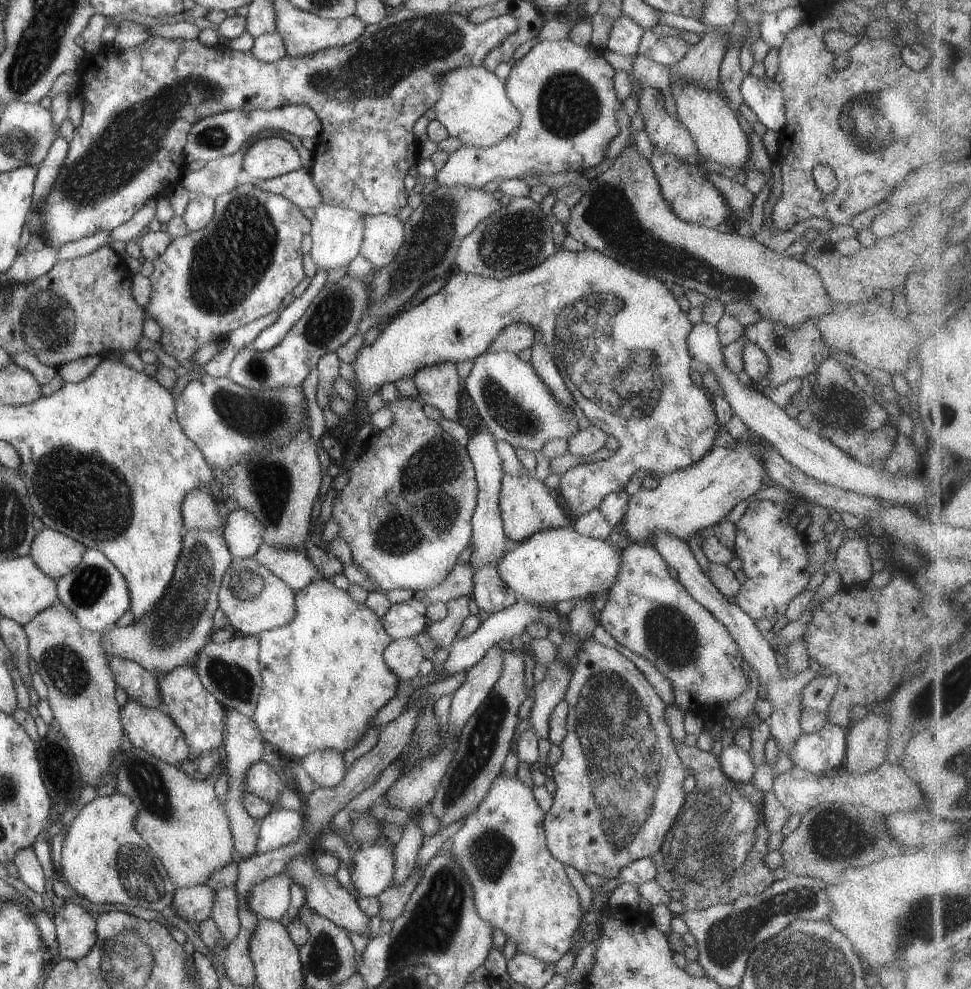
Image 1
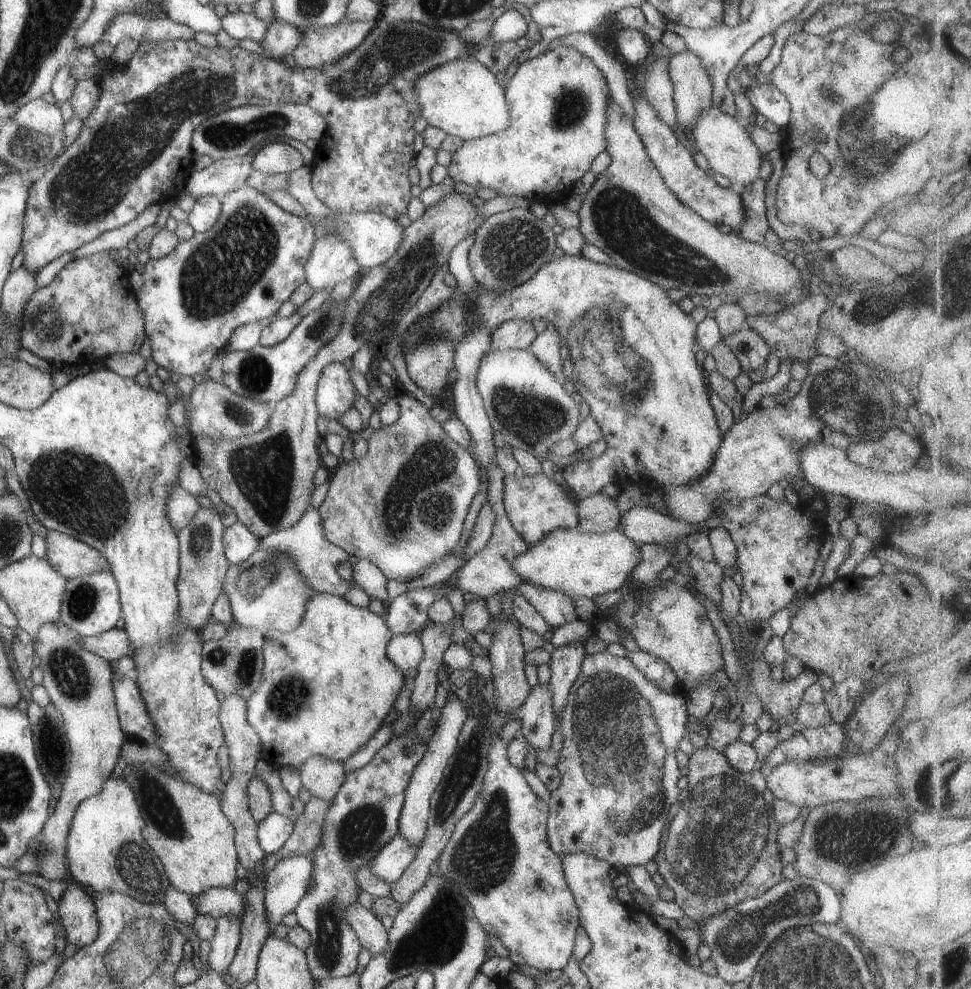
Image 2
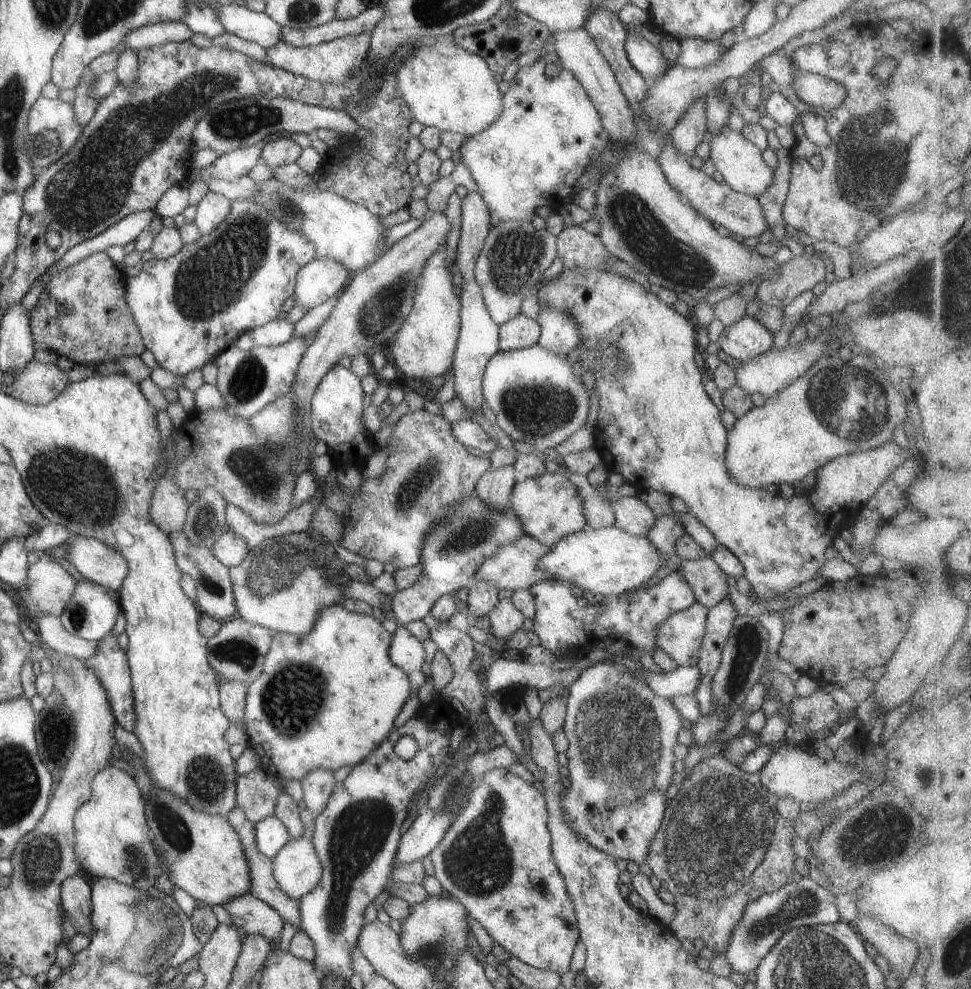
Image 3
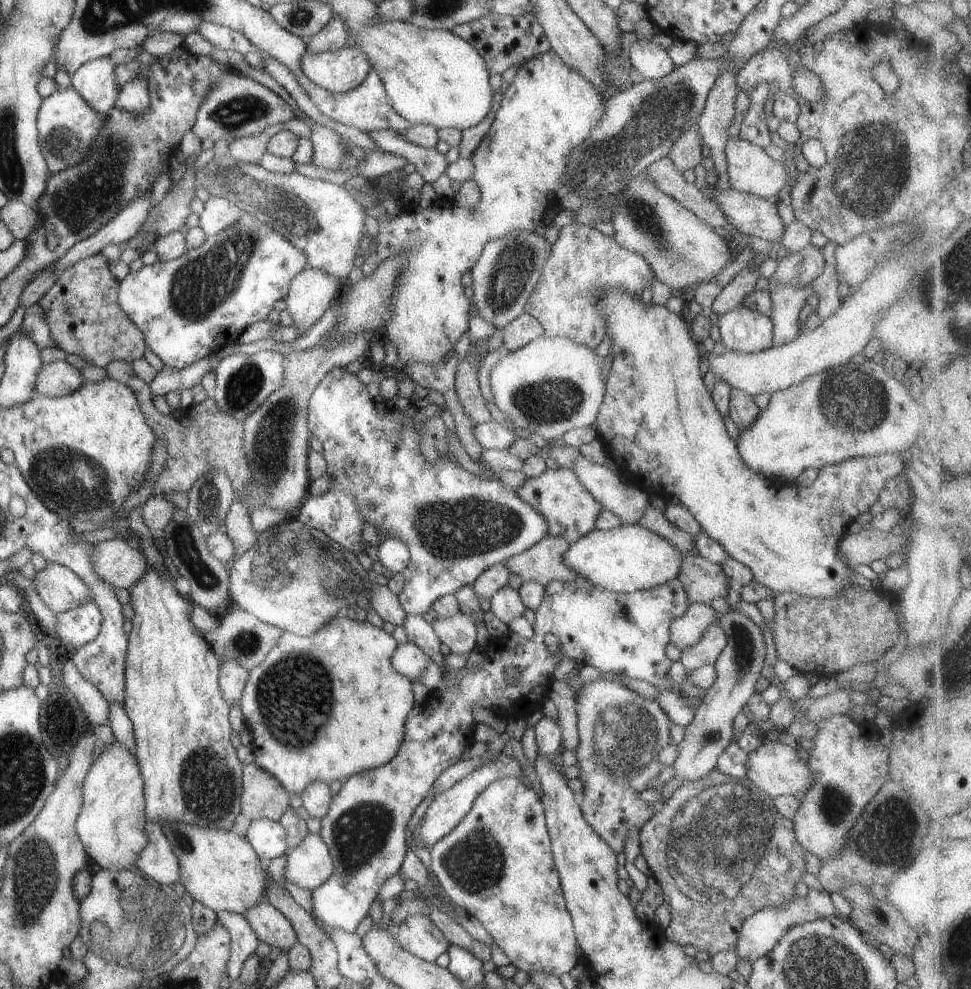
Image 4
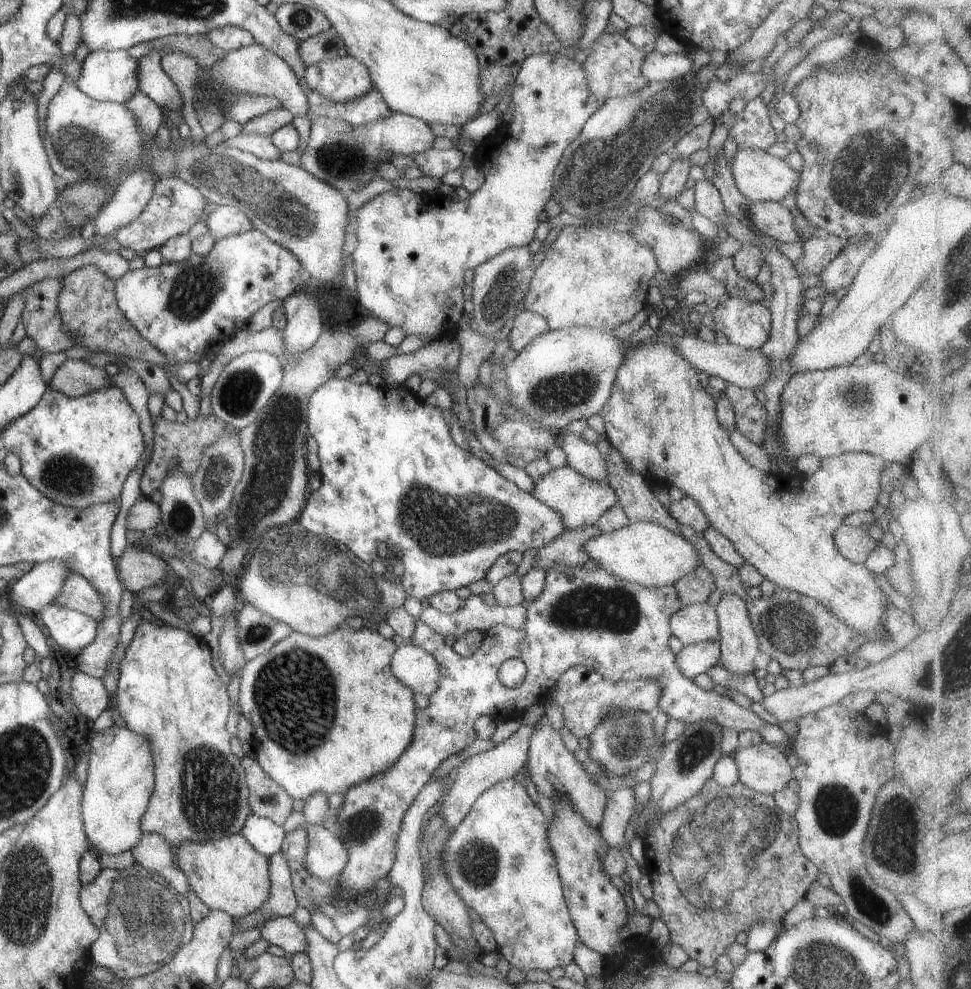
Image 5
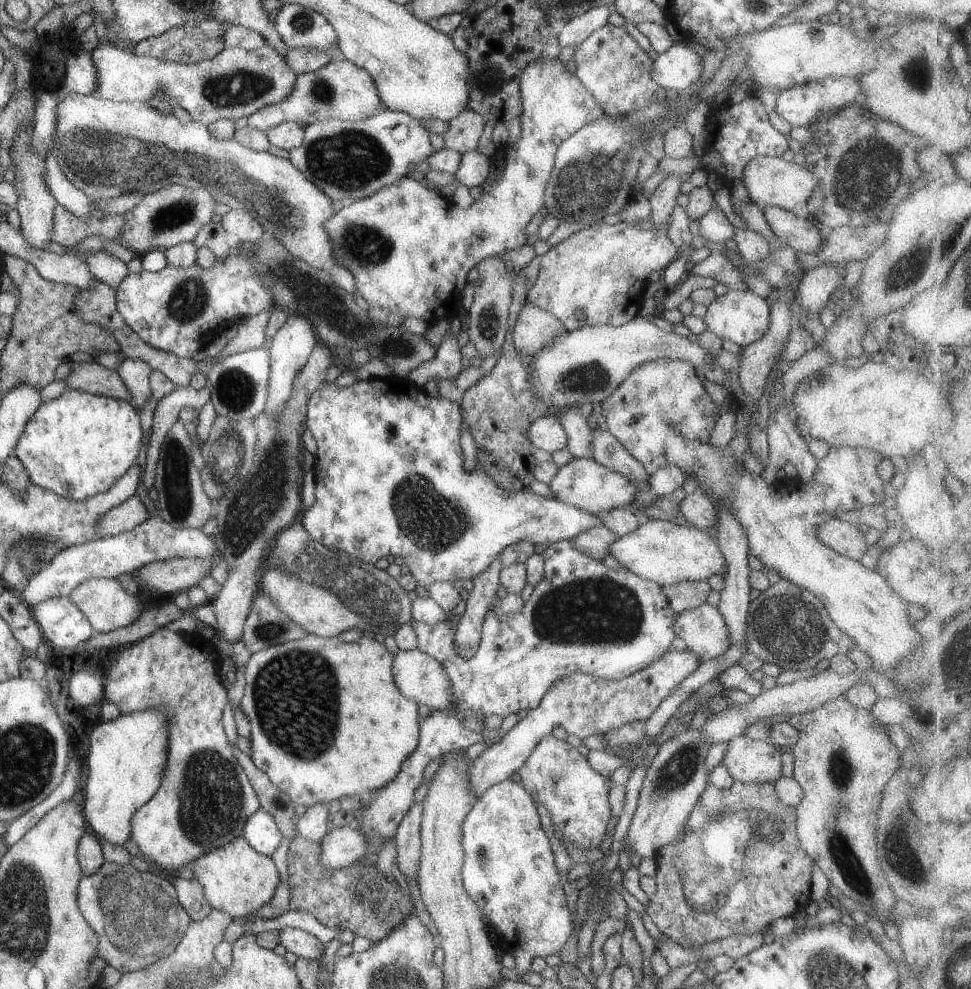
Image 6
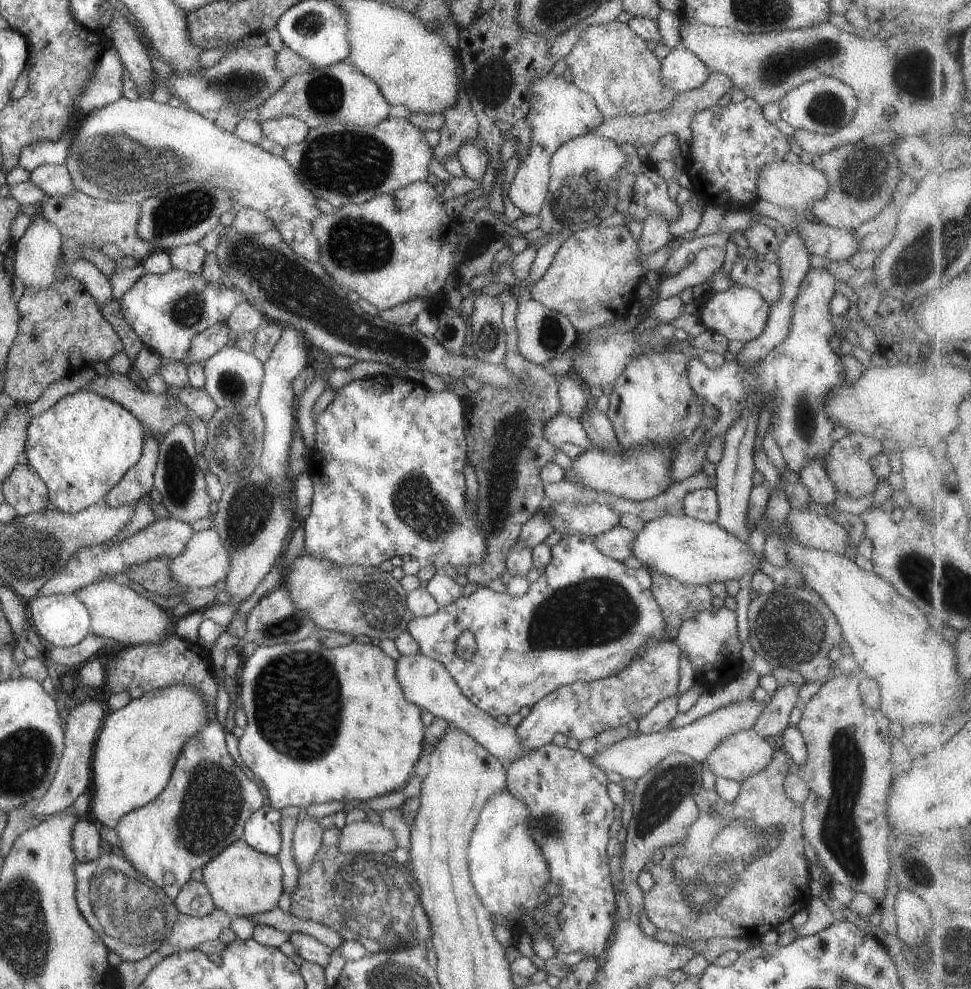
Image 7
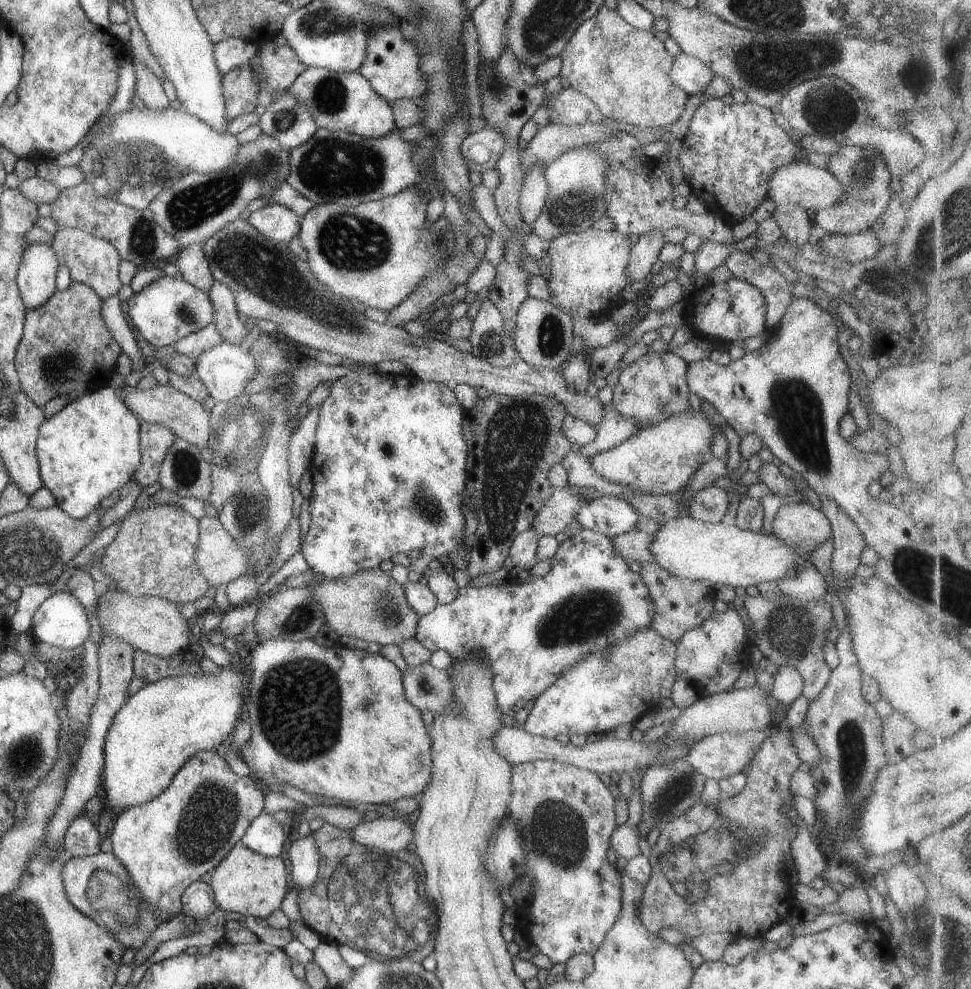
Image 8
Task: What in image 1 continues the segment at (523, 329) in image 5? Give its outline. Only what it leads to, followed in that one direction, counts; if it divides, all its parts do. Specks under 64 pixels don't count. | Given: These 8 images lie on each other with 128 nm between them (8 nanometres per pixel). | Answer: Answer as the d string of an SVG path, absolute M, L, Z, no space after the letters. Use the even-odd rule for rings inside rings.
M514 323L495 336L495 339L489 344L488 352L511 352L519 354L522 351L529 350L533 345L534 329L524 323Z

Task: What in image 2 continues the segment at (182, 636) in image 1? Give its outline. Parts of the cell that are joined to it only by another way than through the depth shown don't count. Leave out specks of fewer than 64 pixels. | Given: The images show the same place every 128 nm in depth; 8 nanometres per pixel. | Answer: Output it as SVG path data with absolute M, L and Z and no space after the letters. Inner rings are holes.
M199 508L192 516L188 525L180 528L178 538L178 567L179 567L179 602L183 602L183 614L191 618L189 622L195 630L211 621L212 604L222 590L222 582L230 562L225 558L221 537L223 525L219 515L212 508ZM113 627L90 637L81 637L77 642L82 649L96 654L110 664L115 664L121 656L132 656L132 648L124 629Z

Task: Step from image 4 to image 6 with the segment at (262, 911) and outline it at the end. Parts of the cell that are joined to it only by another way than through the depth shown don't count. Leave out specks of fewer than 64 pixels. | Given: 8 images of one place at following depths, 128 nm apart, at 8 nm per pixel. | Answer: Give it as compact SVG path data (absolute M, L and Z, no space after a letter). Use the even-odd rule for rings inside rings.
M293 927L278 931L278 943L297 957L319 960L324 945L308 932Z

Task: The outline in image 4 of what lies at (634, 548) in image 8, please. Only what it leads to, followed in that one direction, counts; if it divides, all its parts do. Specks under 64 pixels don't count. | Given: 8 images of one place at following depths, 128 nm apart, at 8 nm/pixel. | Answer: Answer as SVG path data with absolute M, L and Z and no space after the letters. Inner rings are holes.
M545 535L523 552L504 559L504 565L507 567L509 574L518 575L521 582L533 581L541 586L545 586L551 581L573 583L576 574L564 565L562 559L562 554L569 548L570 544L561 537Z

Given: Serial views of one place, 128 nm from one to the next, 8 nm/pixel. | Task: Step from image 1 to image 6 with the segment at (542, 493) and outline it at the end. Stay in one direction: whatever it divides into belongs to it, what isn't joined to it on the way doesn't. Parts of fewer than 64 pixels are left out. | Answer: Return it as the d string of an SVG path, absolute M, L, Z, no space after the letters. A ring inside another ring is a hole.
M573 457L570 462L560 466L547 486L552 492L553 499L563 504L575 507L586 513L600 516L601 511L609 511L632 502L636 486L626 480L623 475L601 466L595 460L578 459Z

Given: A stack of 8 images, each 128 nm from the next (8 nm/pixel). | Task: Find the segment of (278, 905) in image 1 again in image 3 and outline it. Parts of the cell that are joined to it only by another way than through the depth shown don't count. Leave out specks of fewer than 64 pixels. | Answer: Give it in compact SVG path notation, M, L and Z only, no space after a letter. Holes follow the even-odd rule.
M310 833L287 841L272 859L272 873L281 892L298 901L315 888L321 876L319 857L310 842Z

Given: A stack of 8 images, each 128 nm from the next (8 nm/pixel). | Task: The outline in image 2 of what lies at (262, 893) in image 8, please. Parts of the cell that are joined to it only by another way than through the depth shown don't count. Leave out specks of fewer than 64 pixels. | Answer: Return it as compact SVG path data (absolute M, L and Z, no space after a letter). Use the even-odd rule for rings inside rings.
M150 762L128 763L123 779L133 791L145 824L143 840L157 855L170 884L190 897L211 887L235 886L234 828L221 812L219 797L189 783L176 780Z

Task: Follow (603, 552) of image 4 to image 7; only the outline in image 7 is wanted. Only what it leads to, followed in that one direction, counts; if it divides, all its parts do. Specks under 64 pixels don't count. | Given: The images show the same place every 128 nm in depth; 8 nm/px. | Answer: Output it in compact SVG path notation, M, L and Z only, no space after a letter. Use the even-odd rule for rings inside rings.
M663 515L647 521L635 538L630 542L632 555L641 562L647 570L668 576L681 584L692 586L708 585L710 582L725 582L725 580L739 579L743 574L758 570L760 557L753 556L749 544L741 542L735 535L729 534L726 530L719 528L715 523L704 523L693 520L687 515Z

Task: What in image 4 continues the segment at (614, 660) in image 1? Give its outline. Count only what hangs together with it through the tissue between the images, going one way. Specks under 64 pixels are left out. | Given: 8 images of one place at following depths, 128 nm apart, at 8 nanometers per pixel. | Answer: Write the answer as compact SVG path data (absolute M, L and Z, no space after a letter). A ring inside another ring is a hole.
M603 675L598 679L592 680L591 682L585 683L580 686L580 689L574 695L575 703L575 716L576 716L576 727L578 732L578 743L574 748L575 758L578 771L580 772L578 778L583 782L584 789L582 790L582 800L579 804L581 812L583 813L584 819L587 824L591 825L591 828L607 843L607 846L615 853L621 853L625 838L627 838L627 832L632 827L638 827L640 830L649 818L651 818L651 811L648 808L647 801L641 801L637 795L643 790L647 789L649 780L656 778L656 776L665 768L658 759L659 751L670 742L669 727L672 722L669 717L663 712L663 709L653 700L641 697L634 691L629 690L625 685L621 684L616 678L609 675Z

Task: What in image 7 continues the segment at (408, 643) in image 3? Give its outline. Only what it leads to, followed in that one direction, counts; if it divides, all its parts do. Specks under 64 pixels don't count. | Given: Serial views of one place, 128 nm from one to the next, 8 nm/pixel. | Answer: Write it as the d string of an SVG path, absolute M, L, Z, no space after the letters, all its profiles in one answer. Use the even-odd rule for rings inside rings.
M419 652L414 655L400 655L400 658L396 660L395 676L407 702L413 703L423 710L428 710L434 717L446 720L449 725L456 726L467 733L473 741L504 765L529 752L524 749L515 728L507 723L504 725L497 723L492 716L479 710L467 700L455 679L451 678L447 669L440 662Z

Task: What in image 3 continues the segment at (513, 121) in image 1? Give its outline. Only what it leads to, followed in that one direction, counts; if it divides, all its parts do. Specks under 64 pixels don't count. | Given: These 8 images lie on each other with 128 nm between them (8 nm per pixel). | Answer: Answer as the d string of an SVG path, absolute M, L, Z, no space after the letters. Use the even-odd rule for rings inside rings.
M432 39L416 42L417 46L411 48L412 53L407 57L403 56L400 67L394 72L396 92L412 112L413 121L421 123L424 127L438 128L441 132L451 131L464 138L481 132L495 122L502 111L500 101L502 94L497 89L494 74L486 62L480 56L456 47L453 43L444 46Z

